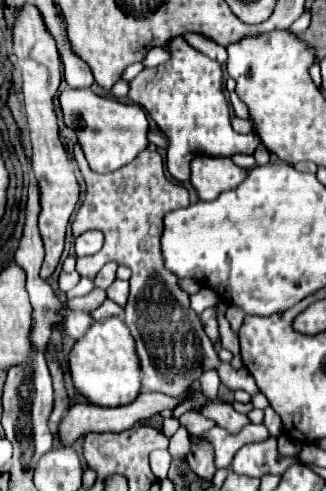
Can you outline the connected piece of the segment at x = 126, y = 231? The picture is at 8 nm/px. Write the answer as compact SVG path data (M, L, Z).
M74 147L74 159L86 181L86 197L82 199L72 223L73 237L90 229L104 233L104 247L94 255L78 257L76 271L94 279L107 262L115 261L118 265L130 267L130 301L126 305L124 323L136 343L136 355L142 371L142 389L180 397L192 381L200 379L204 369L214 367L220 375L220 381L228 389L245 390L250 395L257 393L259 389L255 379L246 367L232 369L230 363L222 363L218 359L198 321L198 315L190 309L188 295L178 287L178 279L172 273L166 273L162 265L162 217L168 211L186 207L188 191L182 183L164 175L164 163L158 151L144 149L138 153L134 163L108 175L94 173L88 167L80 147Z

